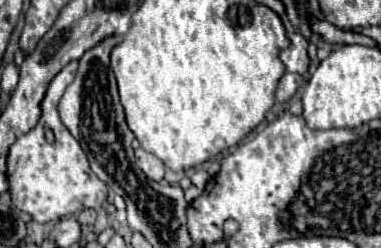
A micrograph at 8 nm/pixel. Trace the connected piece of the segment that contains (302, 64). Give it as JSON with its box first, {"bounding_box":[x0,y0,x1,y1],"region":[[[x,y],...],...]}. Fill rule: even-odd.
{"bounding_box":[280,34,308,74],"region":[[[292,34],[290,36],[290,46],[286,50],[280,52],[280,60],[284,62],[288,72],[296,72],[296,74],[306,74],[308,72],[308,42],[302,34]]]}

